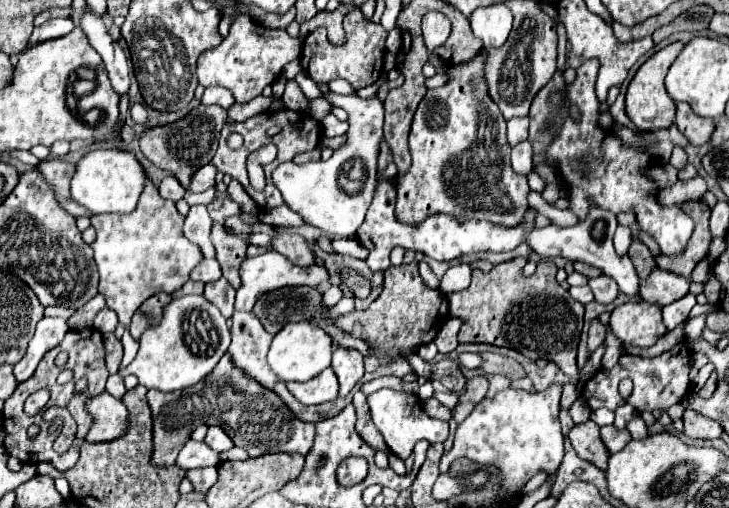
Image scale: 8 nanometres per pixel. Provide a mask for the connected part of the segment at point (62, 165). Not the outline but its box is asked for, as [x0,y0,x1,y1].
[38,159,90,217]

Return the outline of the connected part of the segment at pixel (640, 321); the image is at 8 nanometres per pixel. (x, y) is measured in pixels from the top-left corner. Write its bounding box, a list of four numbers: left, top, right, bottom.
[608,301,666,349]

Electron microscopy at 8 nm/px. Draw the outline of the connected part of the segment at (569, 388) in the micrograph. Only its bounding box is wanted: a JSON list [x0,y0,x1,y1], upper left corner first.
[560,383,580,409]

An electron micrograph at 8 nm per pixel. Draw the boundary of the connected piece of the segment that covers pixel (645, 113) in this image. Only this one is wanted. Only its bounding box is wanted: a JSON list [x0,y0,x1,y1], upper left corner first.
[626,41,684,131]

